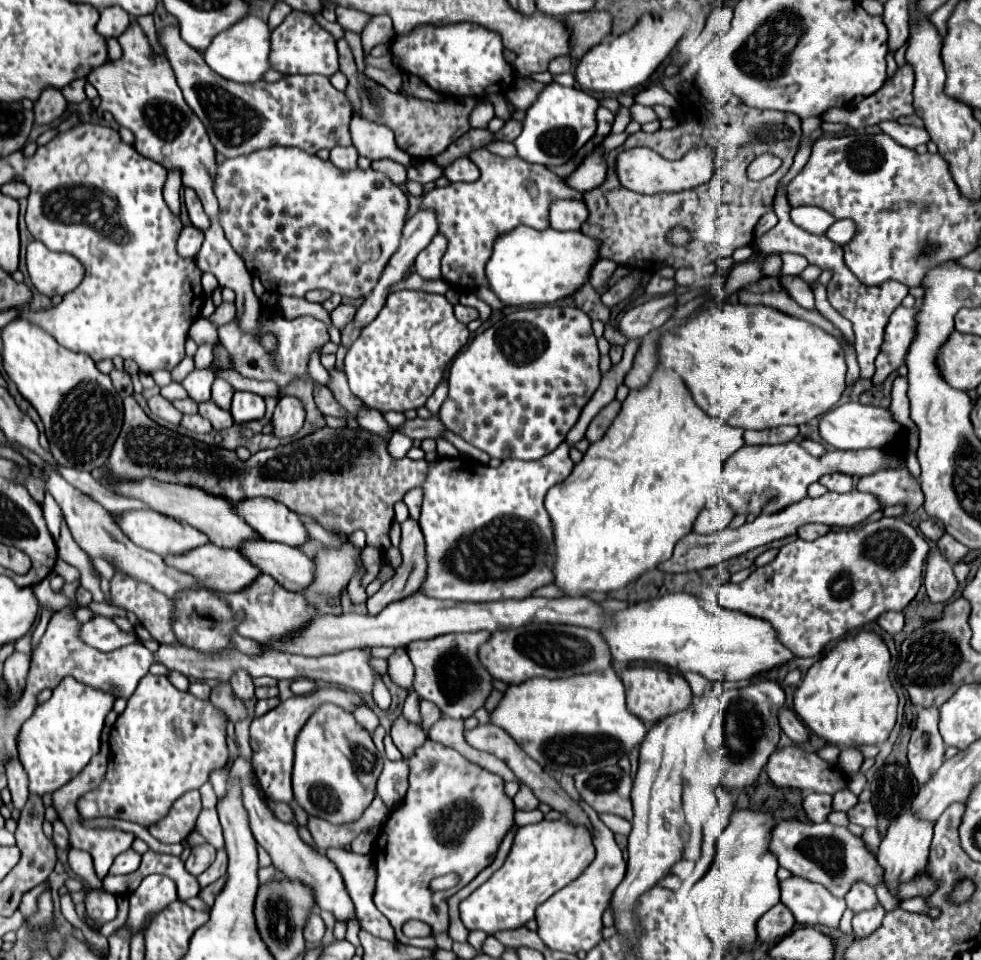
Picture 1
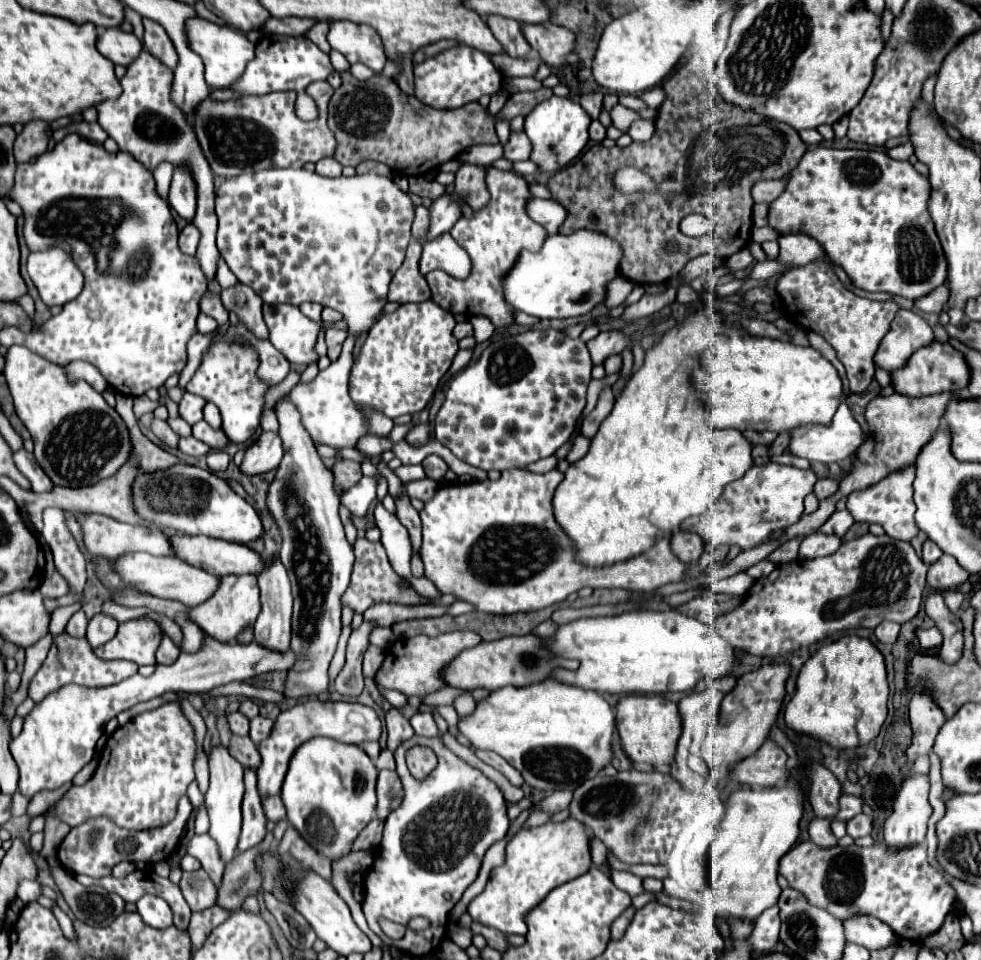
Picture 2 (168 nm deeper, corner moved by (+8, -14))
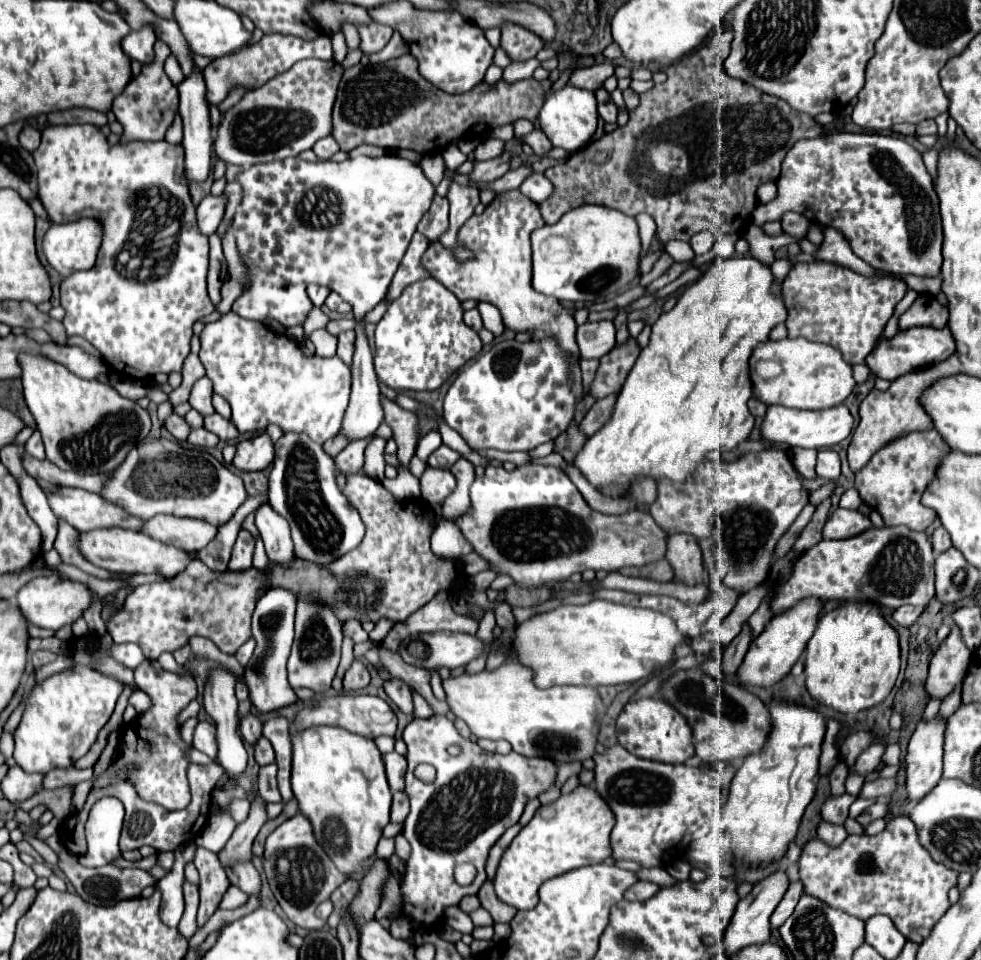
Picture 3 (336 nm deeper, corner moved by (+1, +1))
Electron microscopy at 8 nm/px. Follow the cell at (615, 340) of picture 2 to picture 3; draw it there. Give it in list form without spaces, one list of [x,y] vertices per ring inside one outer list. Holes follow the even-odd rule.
[[[599,320],[599,322],[587,322],[577,326],[577,346],[579,354],[585,360],[601,358],[615,346],[615,326],[611,320]]]

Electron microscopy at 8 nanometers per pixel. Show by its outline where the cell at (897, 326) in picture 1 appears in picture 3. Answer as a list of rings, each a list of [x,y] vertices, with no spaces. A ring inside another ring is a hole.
[[[919,294],[917,300],[909,306],[909,310],[899,318],[899,330],[907,330],[911,326],[933,326],[945,328],[949,320],[949,310],[937,302],[935,296]]]

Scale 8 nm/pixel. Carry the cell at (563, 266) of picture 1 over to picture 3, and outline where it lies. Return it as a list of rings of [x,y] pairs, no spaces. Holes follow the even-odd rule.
[[[579,206],[563,214],[555,224],[545,224],[531,234],[532,286],[559,302],[605,302],[623,288],[627,288],[639,274],[641,238],[635,218],[605,206]]]

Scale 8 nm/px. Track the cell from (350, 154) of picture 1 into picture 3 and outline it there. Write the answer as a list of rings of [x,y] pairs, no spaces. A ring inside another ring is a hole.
[[[325,136],[325,138],[321,138],[321,140],[315,142],[313,152],[317,154],[319,160],[329,160],[335,152],[339,152],[339,144],[335,142],[333,136]]]

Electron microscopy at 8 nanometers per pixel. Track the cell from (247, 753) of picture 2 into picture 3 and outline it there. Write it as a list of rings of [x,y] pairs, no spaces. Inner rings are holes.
[[[261,738],[255,744],[255,760],[257,760],[259,766],[265,766],[265,764],[273,764],[275,762],[275,752],[273,752],[271,742],[267,738]]]

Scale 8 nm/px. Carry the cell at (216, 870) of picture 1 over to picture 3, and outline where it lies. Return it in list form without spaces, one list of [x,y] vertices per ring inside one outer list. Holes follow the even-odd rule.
[[[197,848],[193,862],[201,876],[201,884],[199,884],[201,904],[199,904],[199,914],[197,914],[197,926],[201,928],[213,916],[213,912],[219,908],[219,902],[221,902],[225,890],[229,888],[229,880],[227,880],[227,874],[215,852]]]

